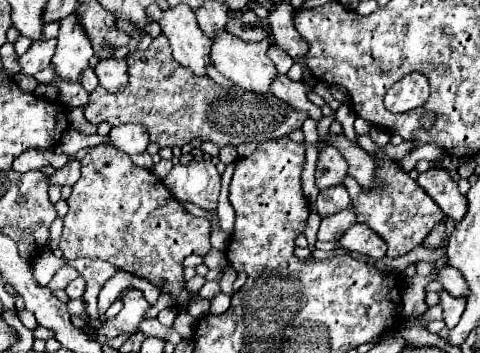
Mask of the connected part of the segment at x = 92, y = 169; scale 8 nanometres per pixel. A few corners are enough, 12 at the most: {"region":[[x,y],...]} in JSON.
{"region":[[101,143],[81,159],[59,249],[113,263],[179,313],[183,259],[211,249],[161,179]]}

